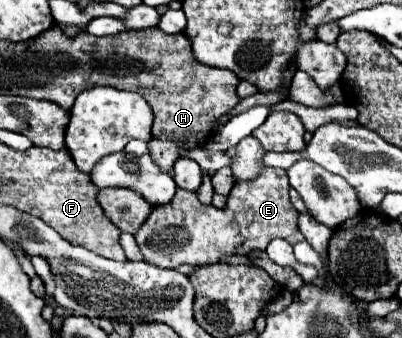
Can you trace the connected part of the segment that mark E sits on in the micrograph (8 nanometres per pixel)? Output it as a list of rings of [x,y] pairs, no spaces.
[[[268,168],[258,176],[258,180],[234,184],[232,190],[234,192],[230,192],[228,206],[222,210],[202,206],[194,192],[182,188],[178,188],[170,204],[154,206],[146,222],[134,234],[144,262],[160,268],[178,268],[182,264],[204,266],[216,264],[222,256],[246,256],[252,248],[266,250],[272,238],[282,238],[288,244],[304,240],[298,228],[300,214],[290,202],[286,170]]]

